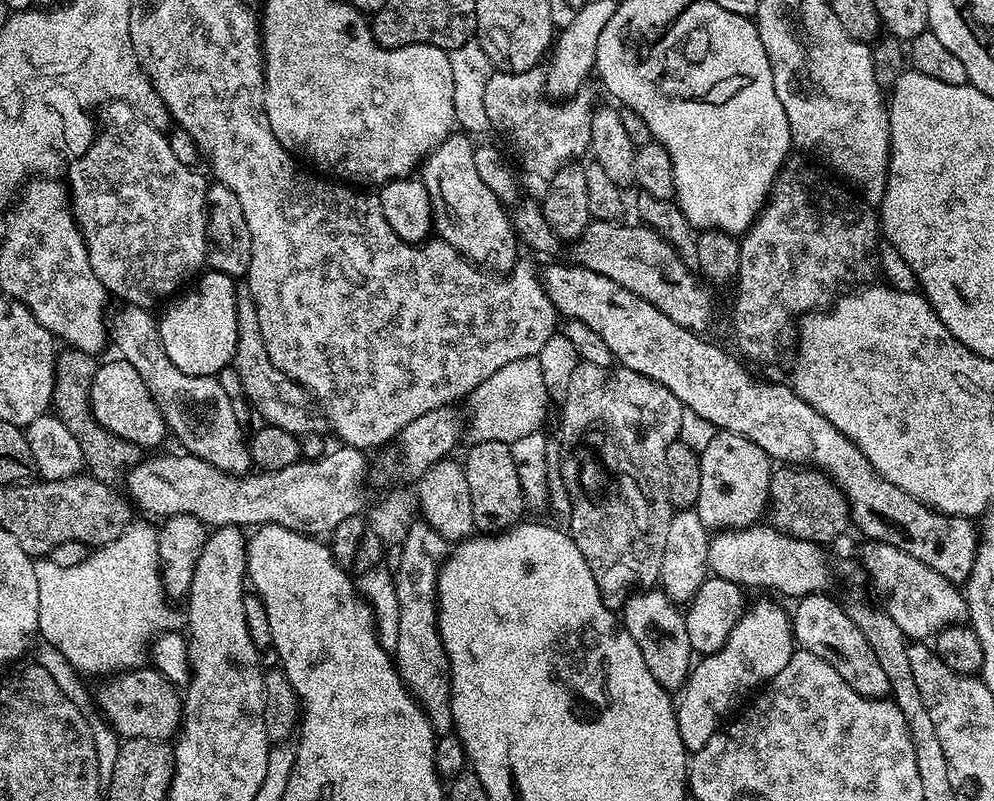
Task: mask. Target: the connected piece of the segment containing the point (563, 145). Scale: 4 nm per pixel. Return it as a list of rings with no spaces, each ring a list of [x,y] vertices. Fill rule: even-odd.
[[[539,67],[531,68],[528,72],[493,71],[492,77],[486,82],[486,118],[493,129],[497,128],[506,139],[512,143],[516,156],[520,159],[519,167],[537,176],[541,182],[547,182],[560,168],[571,165],[575,156],[589,151],[590,122],[594,111],[594,103],[581,90],[575,96],[555,101],[549,98],[544,90],[544,72]]]

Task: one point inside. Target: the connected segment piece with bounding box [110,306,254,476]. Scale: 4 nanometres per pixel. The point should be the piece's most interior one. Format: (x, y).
(197, 409)

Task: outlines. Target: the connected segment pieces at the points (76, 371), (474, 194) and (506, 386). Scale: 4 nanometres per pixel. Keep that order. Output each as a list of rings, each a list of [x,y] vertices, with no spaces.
[[[65,347],[56,357],[56,381],[52,391],[52,408],[54,415],[78,438],[78,446],[82,446],[82,454],[87,471],[95,480],[103,484],[115,485],[116,479],[123,477],[127,469],[142,459],[141,449],[128,440],[118,438],[107,432],[92,413],[92,387],[98,367],[93,353],[83,352],[77,348]]]
[[[468,134],[447,136],[424,159],[418,178],[430,196],[435,235],[454,246],[454,250],[461,252],[473,264],[493,274],[507,274],[517,261],[516,229],[512,227],[505,205],[478,175],[474,166],[476,148],[472,140],[473,137]]]
[[[537,357],[518,358],[508,366],[502,366],[502,370],[490,374],[490,378],[486,378],[486,382],[478,385],[467,397],[467,404],[466,436],[472,444],[502,442],[511,445],[526,434],[541,431],[548,416],[550,397]]]

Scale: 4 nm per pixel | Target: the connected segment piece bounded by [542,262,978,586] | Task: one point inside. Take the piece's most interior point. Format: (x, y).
(707, 381)

